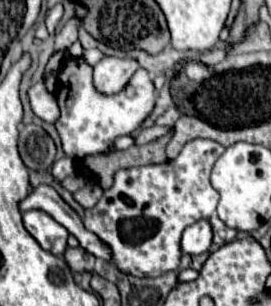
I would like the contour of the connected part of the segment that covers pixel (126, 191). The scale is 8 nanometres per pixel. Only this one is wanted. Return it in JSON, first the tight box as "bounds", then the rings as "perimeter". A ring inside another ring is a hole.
{"bounds":[84,139,226,277],"perimeter":[[[194,139],[172,161],[120,169],[112,187],[92,209],[86,209],[84,227],[112,247],[114,263],[122,273],[152,277],[178,269],[182,231],[216,211],[220,195],[210,183],[210,169],[224,151],[226,147],[212,139]]]}

